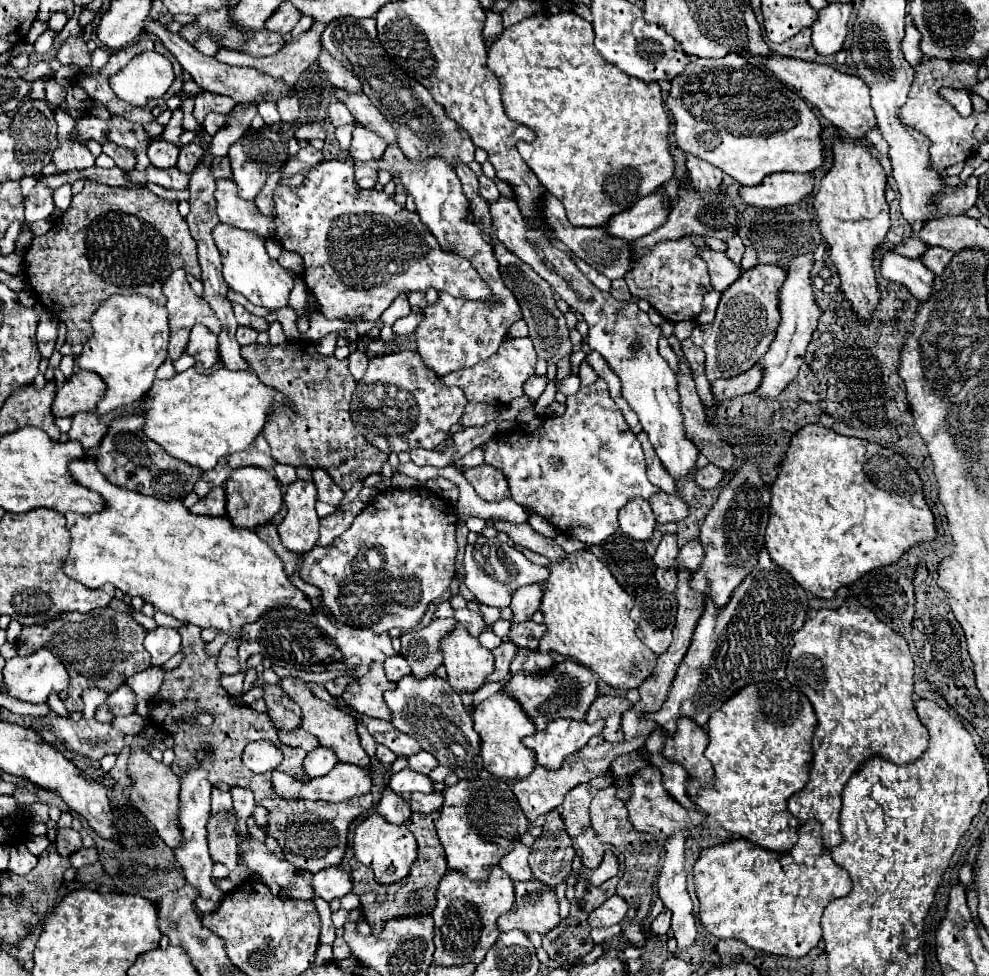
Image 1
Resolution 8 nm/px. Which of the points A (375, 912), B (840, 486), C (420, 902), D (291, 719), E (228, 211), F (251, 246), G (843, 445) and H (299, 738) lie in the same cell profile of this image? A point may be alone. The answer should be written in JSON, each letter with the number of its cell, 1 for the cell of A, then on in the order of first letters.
{"A":1,"B":2,"C":1,"D":3,"E":4,"F":5,"G":2,"H":6}

